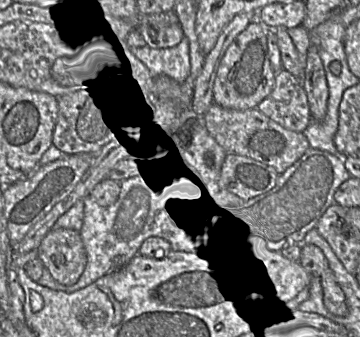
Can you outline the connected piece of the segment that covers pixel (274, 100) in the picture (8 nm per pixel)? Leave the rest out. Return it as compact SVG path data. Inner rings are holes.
M284 69L276 73L272 91L256 108L290 131L303 132L312 121L301 79Z

